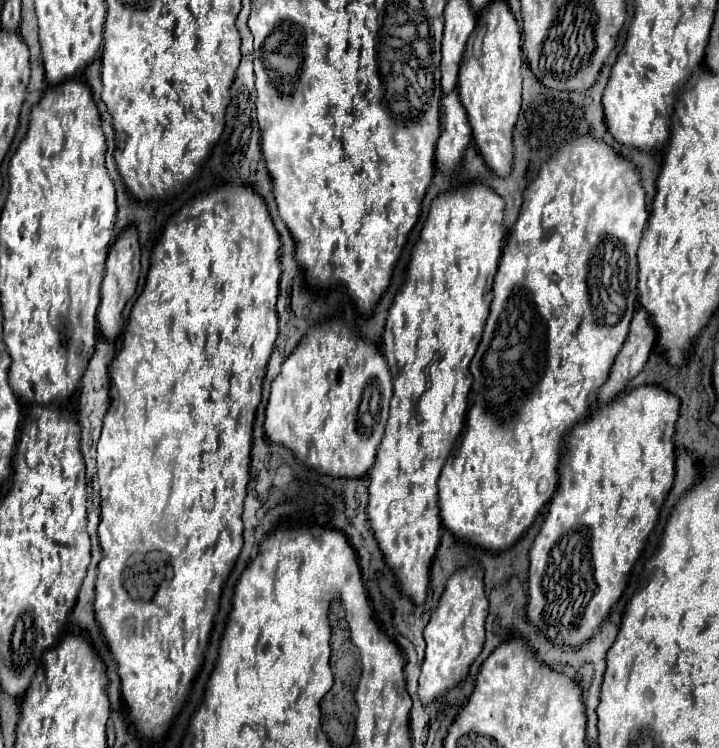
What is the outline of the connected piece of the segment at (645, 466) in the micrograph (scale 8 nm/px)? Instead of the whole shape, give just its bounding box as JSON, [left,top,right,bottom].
[526,386,678,650]

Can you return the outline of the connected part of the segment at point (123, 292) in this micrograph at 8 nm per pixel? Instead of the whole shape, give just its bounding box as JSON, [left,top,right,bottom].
[98,226,140,340]

